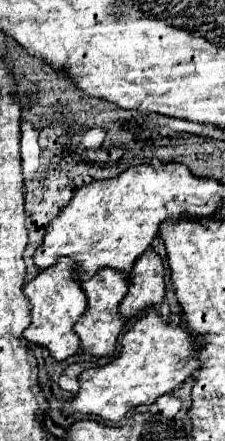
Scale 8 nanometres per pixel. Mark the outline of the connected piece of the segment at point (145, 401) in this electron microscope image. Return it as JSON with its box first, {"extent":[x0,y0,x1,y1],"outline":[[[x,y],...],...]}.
{"extent":[64,309,200,423],"outline":[[[152,309],[122,337],[120,355],[112,363],[86,369],[78,375],[80,389],[70,401],[66,401],[64,415],[100,415],[108,423],[120,423],[130,409],[154,403],[156,397],[170,393],[190,377],[200,367],[196,349],[196,339],[188,335],[186,329],[166,323],[162,315]]]}

